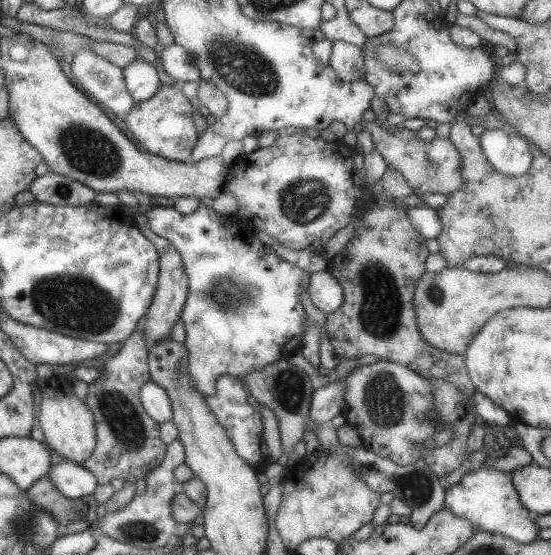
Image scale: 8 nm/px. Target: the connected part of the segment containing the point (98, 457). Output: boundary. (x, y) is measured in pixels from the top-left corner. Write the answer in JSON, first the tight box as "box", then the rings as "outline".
{"box":[80,321,166,484],"outline":[[[140,321],[127,339],[120,343],[117,353],[99,367],[97,380],[88,385],[83,403],[93,415],[96,443],[91,456],[80,465],[95,475],[97,484],[107,484],[113,478],[121,478],[124,482],[137,478],[145,479],[147,473],[157,468],[163,460],[166,444],[160,439],[160,424],[145,413],[139,398],[140,388],[149,381],[147,354],[148,348],[143,340],[143,322]]]}

